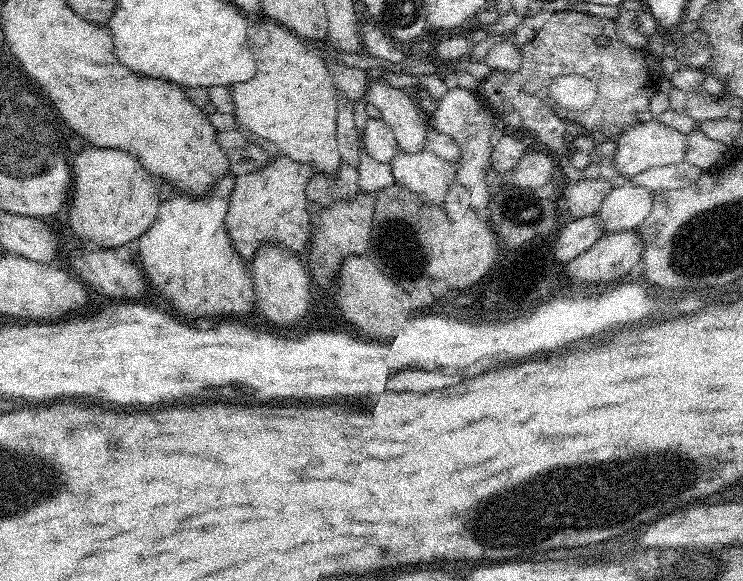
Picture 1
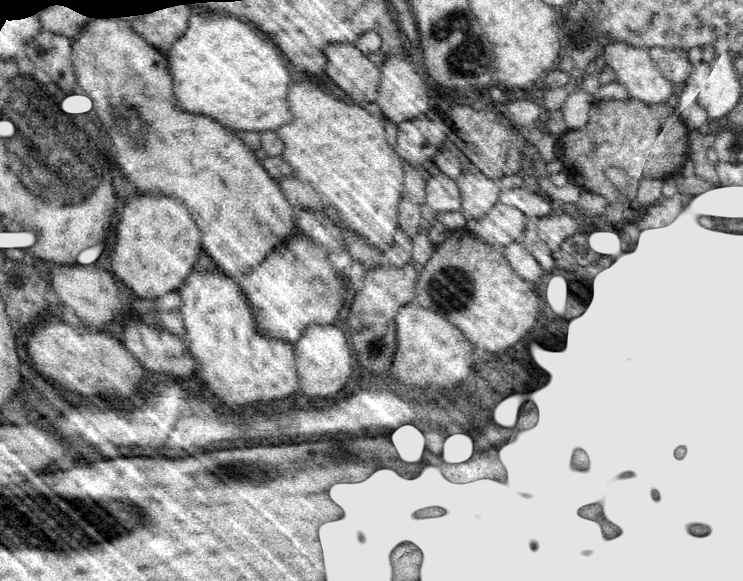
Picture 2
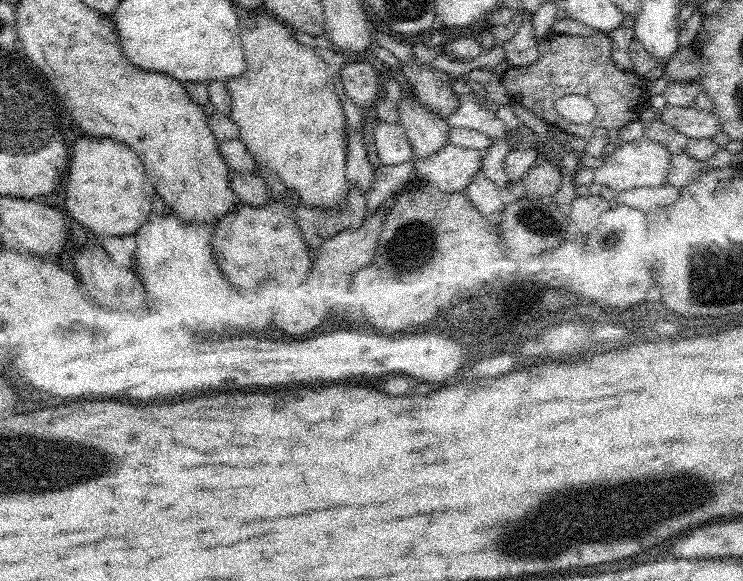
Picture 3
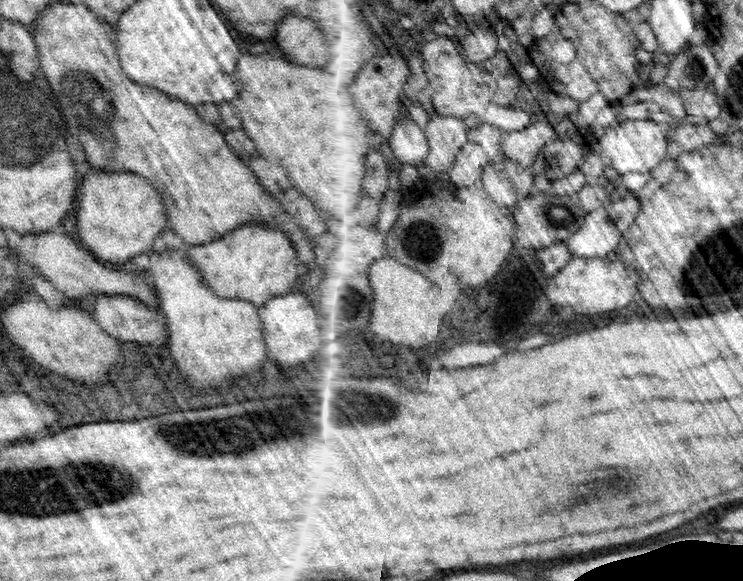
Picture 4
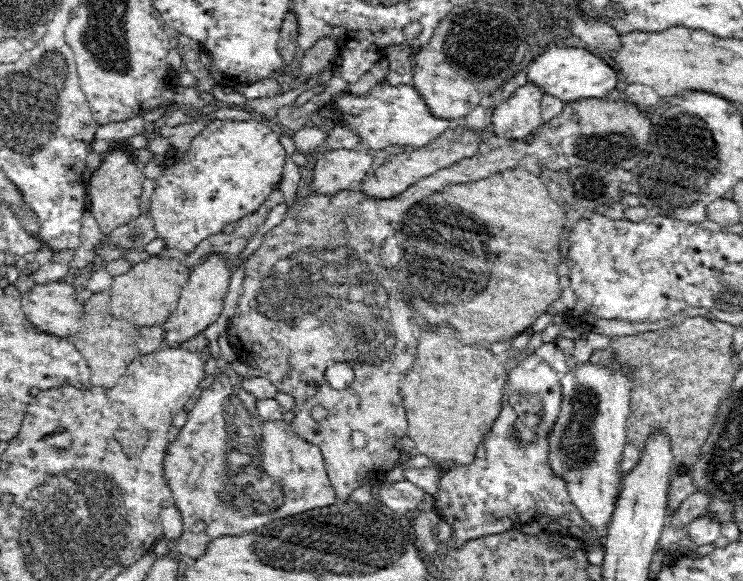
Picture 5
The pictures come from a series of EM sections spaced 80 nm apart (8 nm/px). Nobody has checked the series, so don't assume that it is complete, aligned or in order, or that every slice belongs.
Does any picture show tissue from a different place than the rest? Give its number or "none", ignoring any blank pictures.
5

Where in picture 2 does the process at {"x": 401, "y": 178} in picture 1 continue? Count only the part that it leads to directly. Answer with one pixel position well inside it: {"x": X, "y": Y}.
{"x": 501, "y": 225}

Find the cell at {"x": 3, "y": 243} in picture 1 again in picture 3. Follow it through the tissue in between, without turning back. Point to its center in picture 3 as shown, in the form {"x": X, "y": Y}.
{"x": 43, "y": 230}

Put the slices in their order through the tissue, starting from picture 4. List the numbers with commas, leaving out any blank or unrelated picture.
4, 2, 3, 1

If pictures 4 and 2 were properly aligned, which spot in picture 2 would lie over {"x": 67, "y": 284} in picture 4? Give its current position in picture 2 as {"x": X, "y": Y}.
{"x": 107, "y": 320}

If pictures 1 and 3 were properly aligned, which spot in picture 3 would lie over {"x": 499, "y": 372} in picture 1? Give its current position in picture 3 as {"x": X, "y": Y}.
{"x": 492, "y": 382}

